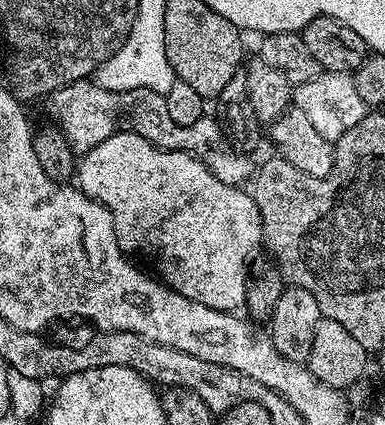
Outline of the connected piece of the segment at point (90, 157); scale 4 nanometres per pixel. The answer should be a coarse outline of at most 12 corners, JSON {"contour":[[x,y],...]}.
{"contour":[[121,130],[78,159],[120,247],[172,290],[244,305],[246,189]]}

